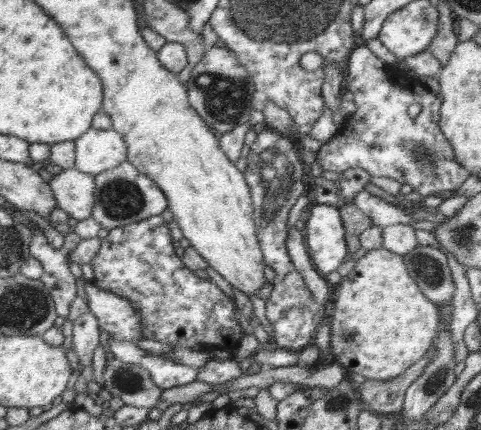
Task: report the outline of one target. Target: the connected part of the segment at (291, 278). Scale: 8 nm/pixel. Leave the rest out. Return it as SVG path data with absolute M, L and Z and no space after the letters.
M266 126L257 128L257 133L256 140L251 144L246 172L243 174L251 193L254 226L264 262L276 272L272 282L273 289L265 300L265 313L274 332L271 344L299 352L314 343L317 331L326 320L329 311L329 307L316 302L314 294L306 288L301 274L294 268L294 263L286 251L288 213L306 190L306 184L302 183L305 165L301 160L302 153L296 148L296 139L278 135Z

